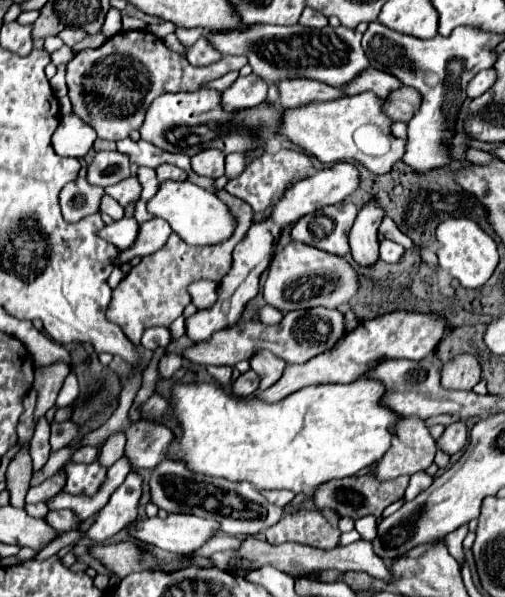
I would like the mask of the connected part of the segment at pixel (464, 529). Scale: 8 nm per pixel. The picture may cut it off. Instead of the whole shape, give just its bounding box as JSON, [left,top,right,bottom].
[445,525,469,568]

